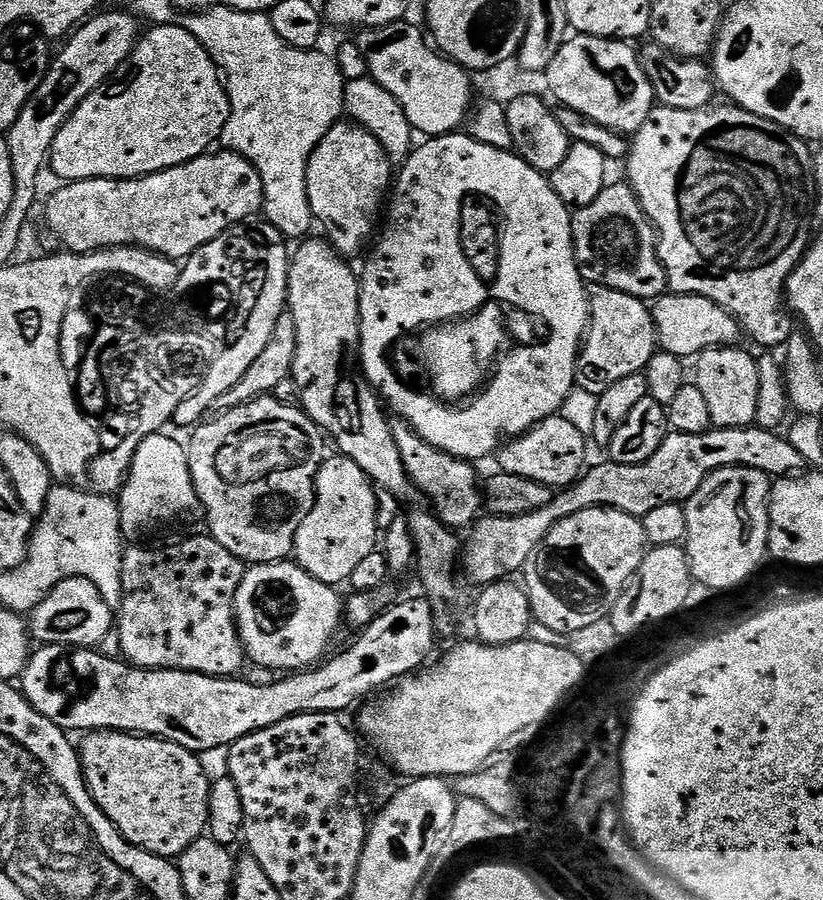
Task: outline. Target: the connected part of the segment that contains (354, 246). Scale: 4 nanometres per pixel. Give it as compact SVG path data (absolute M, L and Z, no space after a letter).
M337 122L322 138L322 142L314 150L308 163L308 197L312 207L312 215L328 228L326 233L329 243L345 258L353 258L371 241L376 215L381 215L386 193L394 180L394 164L389 160L386 150L365 128L355 122Z

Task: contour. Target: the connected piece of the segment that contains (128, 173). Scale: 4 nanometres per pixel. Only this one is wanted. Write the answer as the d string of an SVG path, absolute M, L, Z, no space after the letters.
M179 23L174 24L161 24L159 26L152 26L147 29L149 32L139 37L136 41L136 49L128 55L128 61L122 65L121 68L106 81L105 84L100 85L99 88L95 88L93 92L81 102L80 105L74 110L74 114L69 118L67 122L65 122L62 127L58 130L58 134L54 138L54 142L52 143L52 150L50 153L50 168L53 168L54 171L57 172L58 175L61 176L61 181L71 182L73 180L134 180L137 176L149 176L150 174L154 174L155 172L164 172L168 168L173 168L174 166L178 166L179 164L185 164L186 162L190 162L194 158L198 158L199 156L205 155L219 141L220 135L222 134L222 130L224 129L224 123L228 121L230 118L230 102L228 101L228 90L222 79L222 73L219 68L216 66L215 60L212 59L211 54L202 46L202 42L198 42L198 38L194 38L194 34L190 34L183 28Z

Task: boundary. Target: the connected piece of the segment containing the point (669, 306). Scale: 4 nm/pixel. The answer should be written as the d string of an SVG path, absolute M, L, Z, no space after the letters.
M665 294L651 305L652 320L656 324L656 338L663 351L681 358L695 358L708 348L726 348L742 336L739 321L710 298Z

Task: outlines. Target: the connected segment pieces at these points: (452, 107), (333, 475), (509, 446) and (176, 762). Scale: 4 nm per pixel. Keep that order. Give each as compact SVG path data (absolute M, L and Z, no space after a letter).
M408 23L365 28L355 33L354 42L366 58L368 76L398 98L398 106L406 110L406 118L417 133L425 132L423 135L428 138L455 133L459 129L456 127L467 121L474 104L473 77L468 69L430 46L421 25L420 29L418 25Z
M343 454L329 455L321 464L316 475L316 501L306 514L302 526L298 526L294 560L301 568L306 569L314 578L323 584L340 586L340 583L351 581L358 562L366 558L366 554L377 551L378 529L376 527L376 493L373 481L369 480L362 466Z
M557 414L535 425L528 432L513 437L497 453L499 471L528 478L551 488L565 488L583 473L588 440L583 429Z
M97 730L87 733L78 744L80 766L84 783L92 800L110 818L125 840L155 856L179 858L199 836L205 835L208 826L208 789L210 776L200 765L201 757L169 740L158 736L142 736L130 732Z

